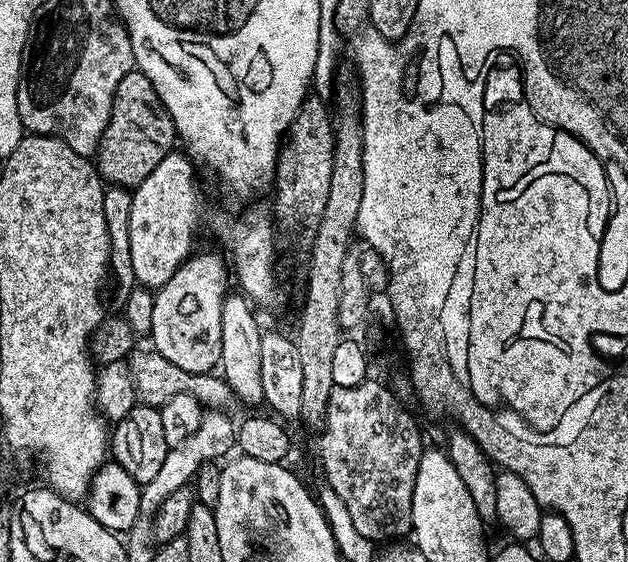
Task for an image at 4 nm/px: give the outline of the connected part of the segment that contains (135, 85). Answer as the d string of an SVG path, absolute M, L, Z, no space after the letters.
M134 70L127 73L123 82L119 82L119 86L115 86L111 118L107 122L107 130L103 130L103 138L97 147L95 157L97 171L101 173L106 185L135 189L143 182L143 178L147 178L147 174L151 174L151 170L155 170L155 166L159 166L159 162L163 162L163 158L167 158L169 152L174 151L176 144L173 143L178 143L178 140L171 114L163 106L159 94L155 94L155 86L151 86L151 78Z

